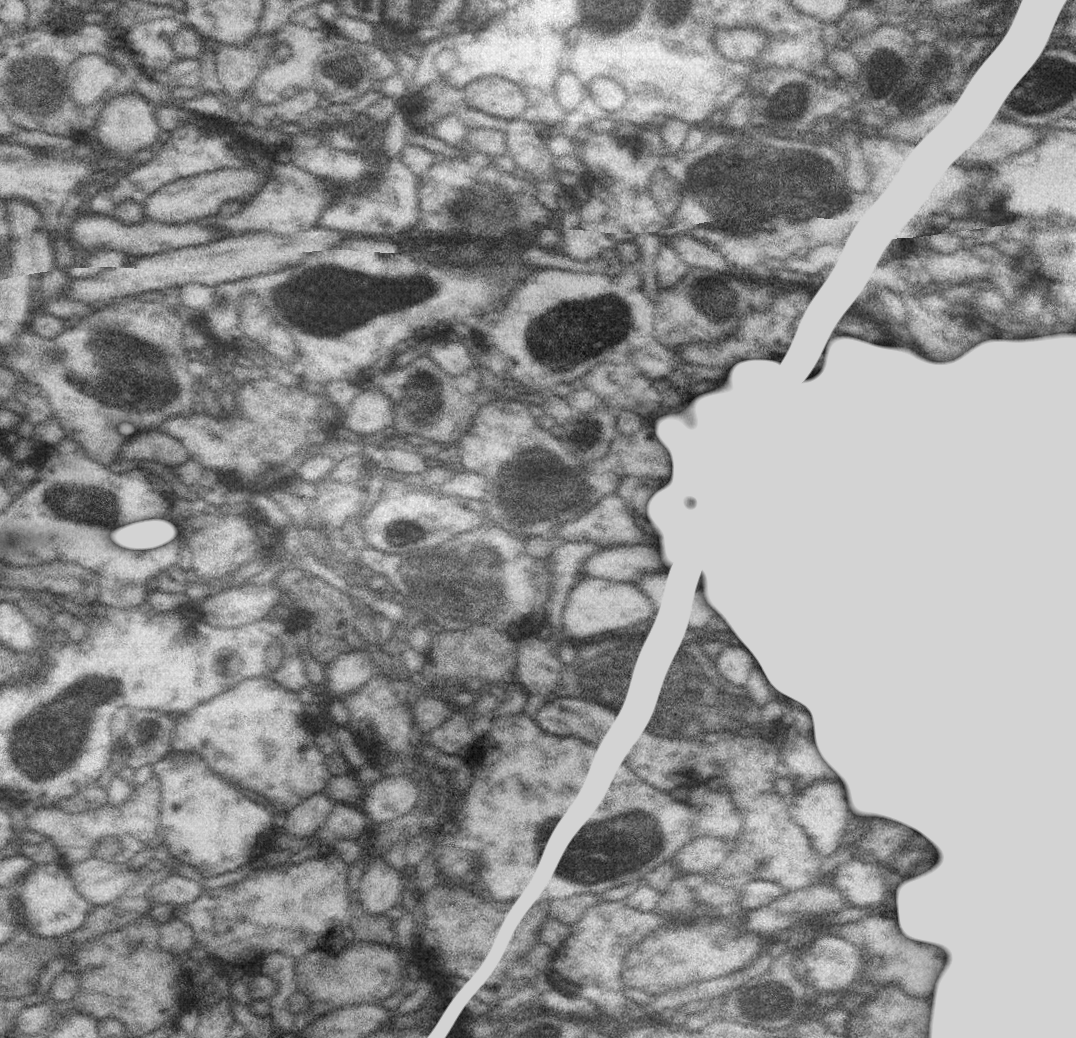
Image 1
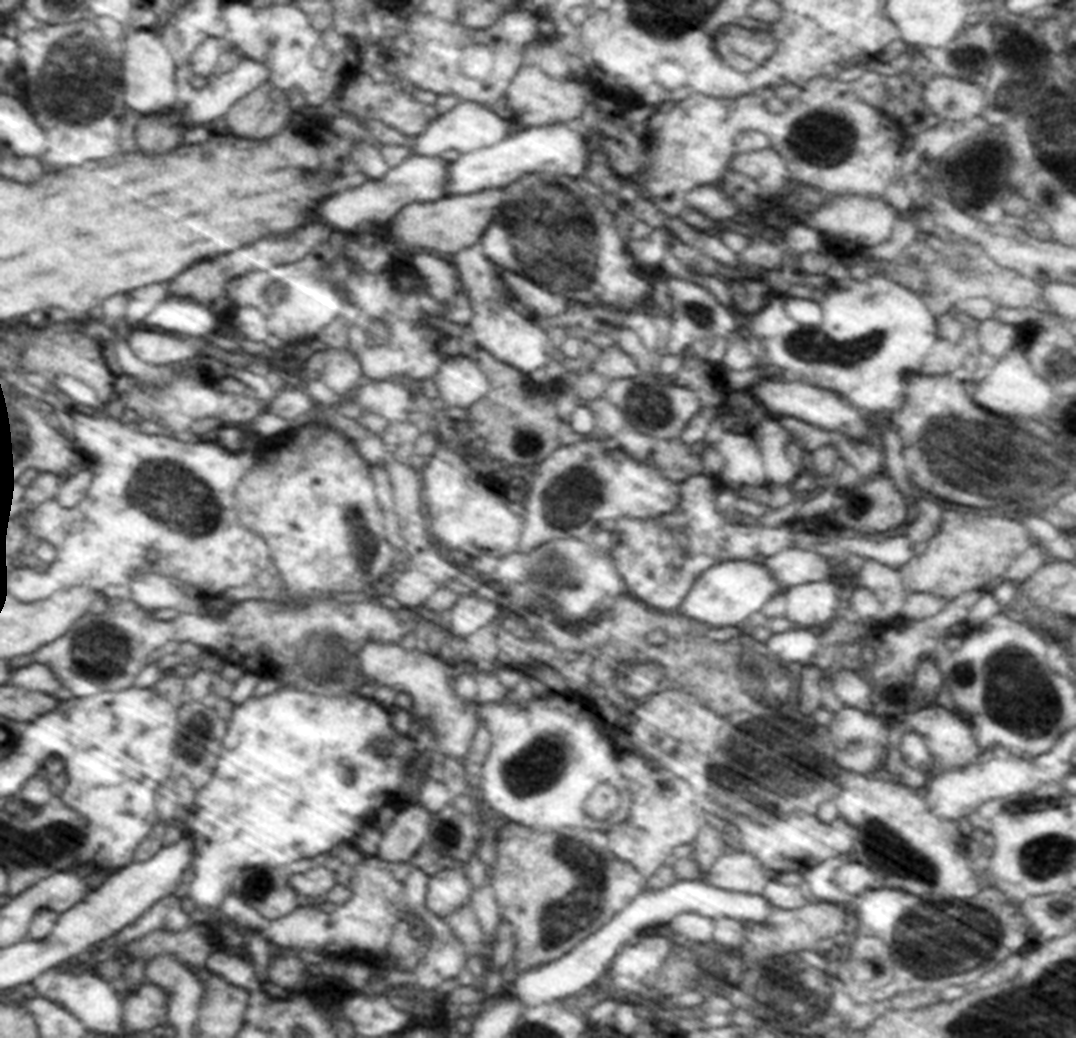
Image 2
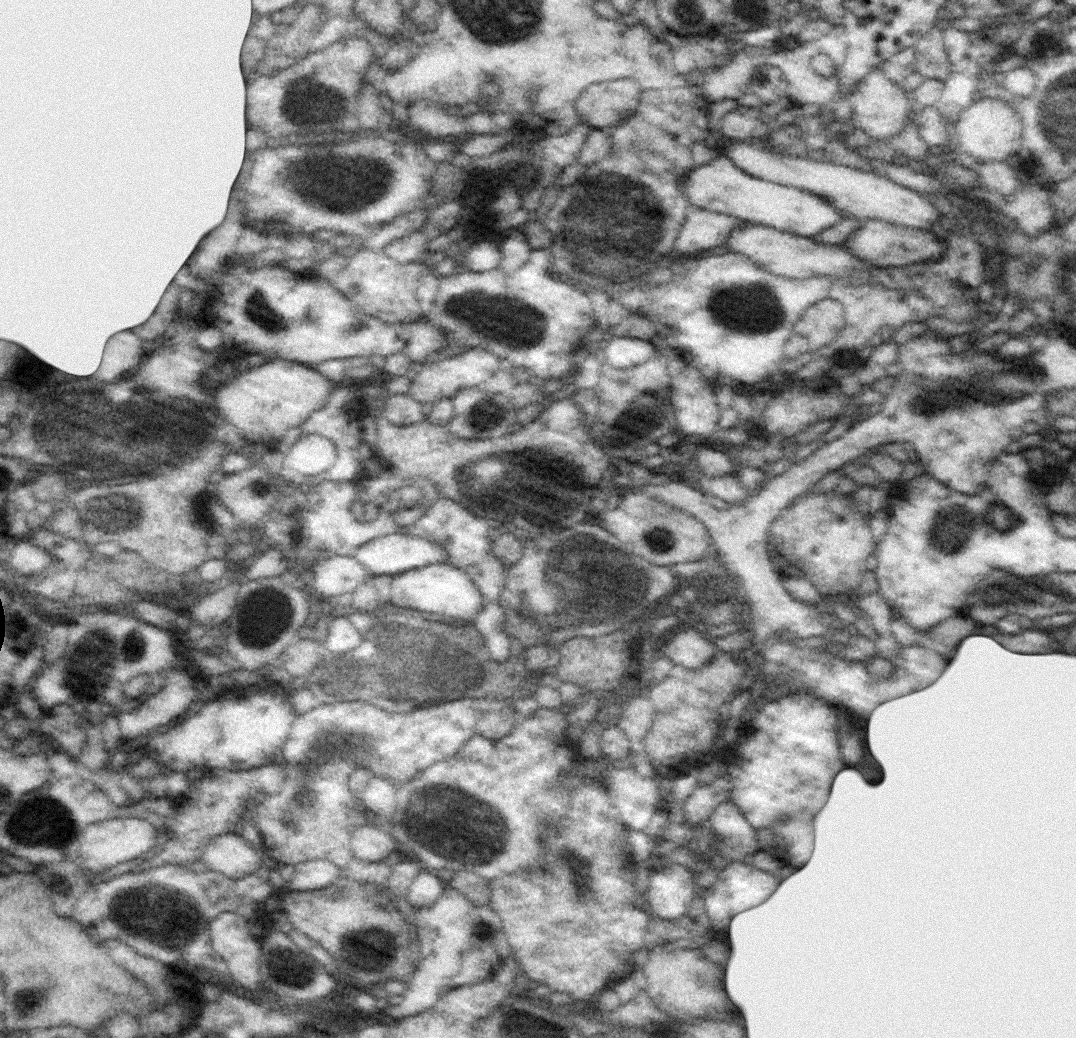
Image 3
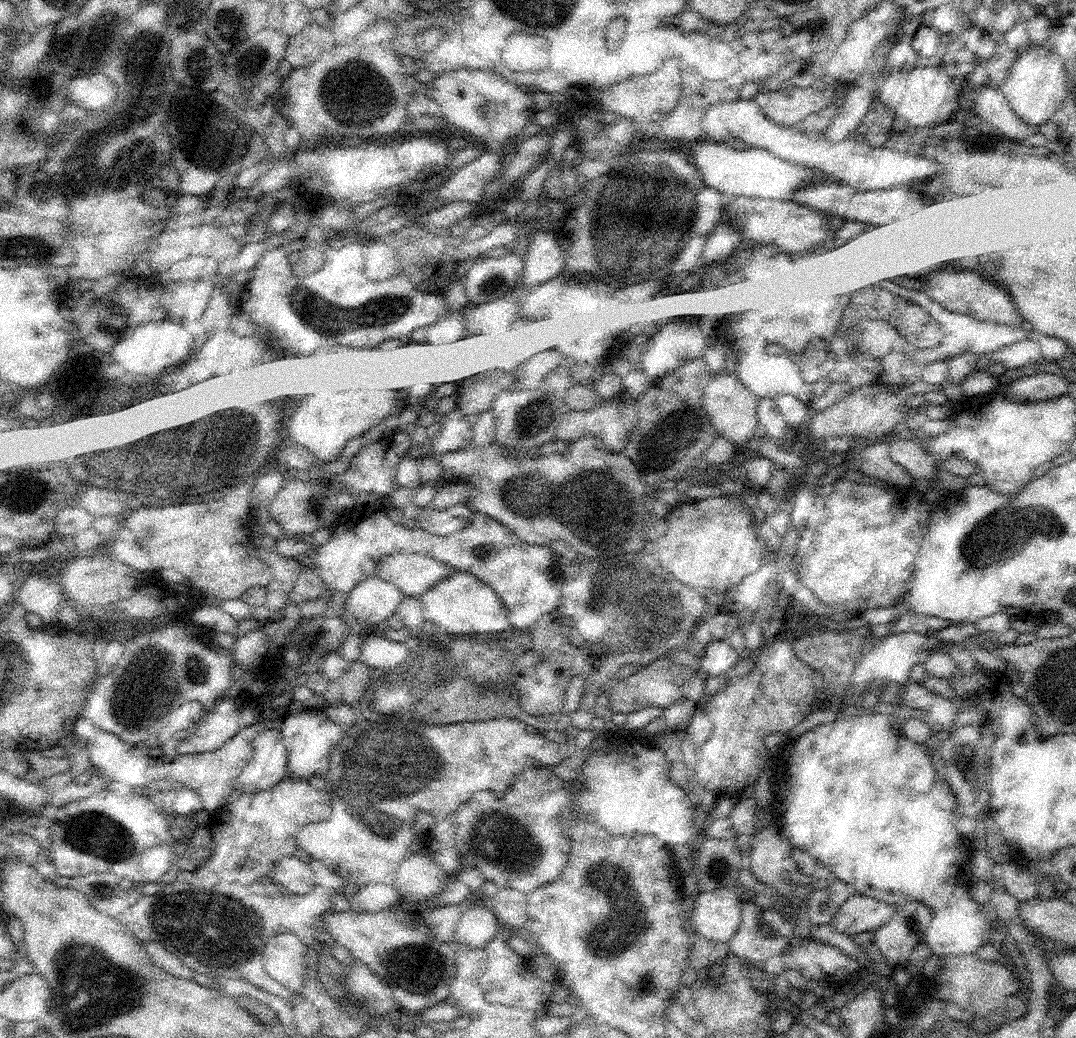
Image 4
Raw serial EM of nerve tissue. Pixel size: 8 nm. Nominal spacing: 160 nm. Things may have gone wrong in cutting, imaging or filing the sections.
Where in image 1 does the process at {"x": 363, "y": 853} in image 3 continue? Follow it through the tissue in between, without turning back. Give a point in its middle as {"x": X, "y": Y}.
{"x": 698, "y": 856}

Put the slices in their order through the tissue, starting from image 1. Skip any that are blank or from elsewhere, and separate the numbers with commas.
1, 3, 4, 2

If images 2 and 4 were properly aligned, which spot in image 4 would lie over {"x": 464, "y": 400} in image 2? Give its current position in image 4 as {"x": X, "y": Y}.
{"x": 718, "y": 420}

